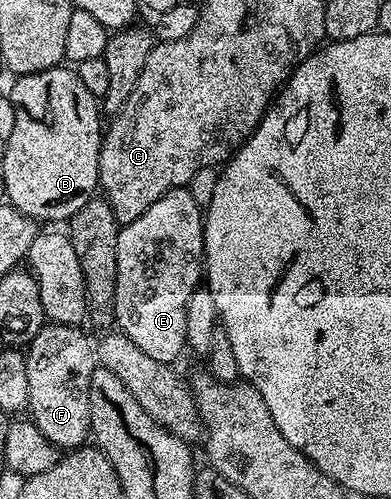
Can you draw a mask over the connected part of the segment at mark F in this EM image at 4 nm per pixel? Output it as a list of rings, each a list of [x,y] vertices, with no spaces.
[[[58,322],[47,324],[31,340],[24,351],[27,360],[27,392],[29,393],[28,413],[31,421],[58,448],[76,448],[86,445],[90,437],[89,429],[89,389],[91,372],[99,365],[94,343],[84,334],[84,329],[75,326],[64,326]]]

